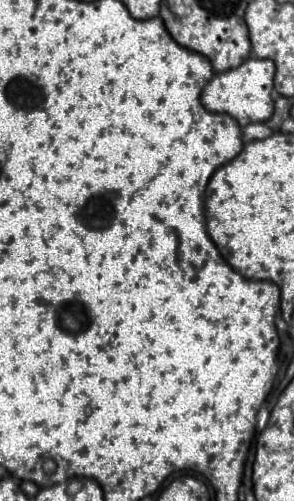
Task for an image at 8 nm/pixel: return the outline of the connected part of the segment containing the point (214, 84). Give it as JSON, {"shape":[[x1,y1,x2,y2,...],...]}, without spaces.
{"shape":[[249,57,243,65,237,69,229,69,223,73,217,73,203,89,201,93,201,103,205,105,207,111,215,113,229,113,239,121,239,125,257,123,257,121,269,121,273,115,273,75,275,75,275,63,271,59,257,59]]}

